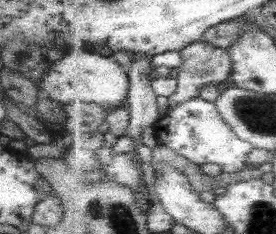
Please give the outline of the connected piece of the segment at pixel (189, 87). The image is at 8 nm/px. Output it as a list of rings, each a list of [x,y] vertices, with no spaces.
[[[194,42],[182,51],[184,65],[177,70],[179,86],[176,93],[168,98],[168,107],[160,110],[161,118],[167,116],[179,103],[198,98],[202,88],[229,82],[234,71],[234,60],[228,49],[208,42]]]

